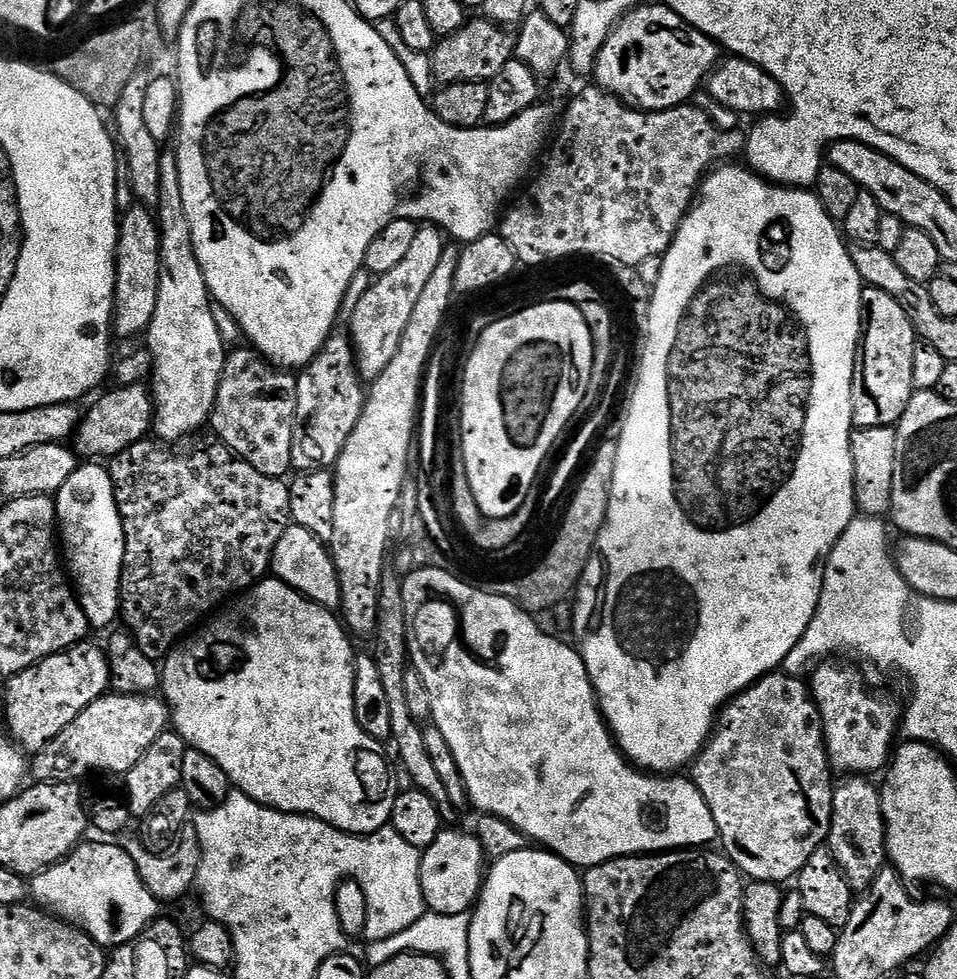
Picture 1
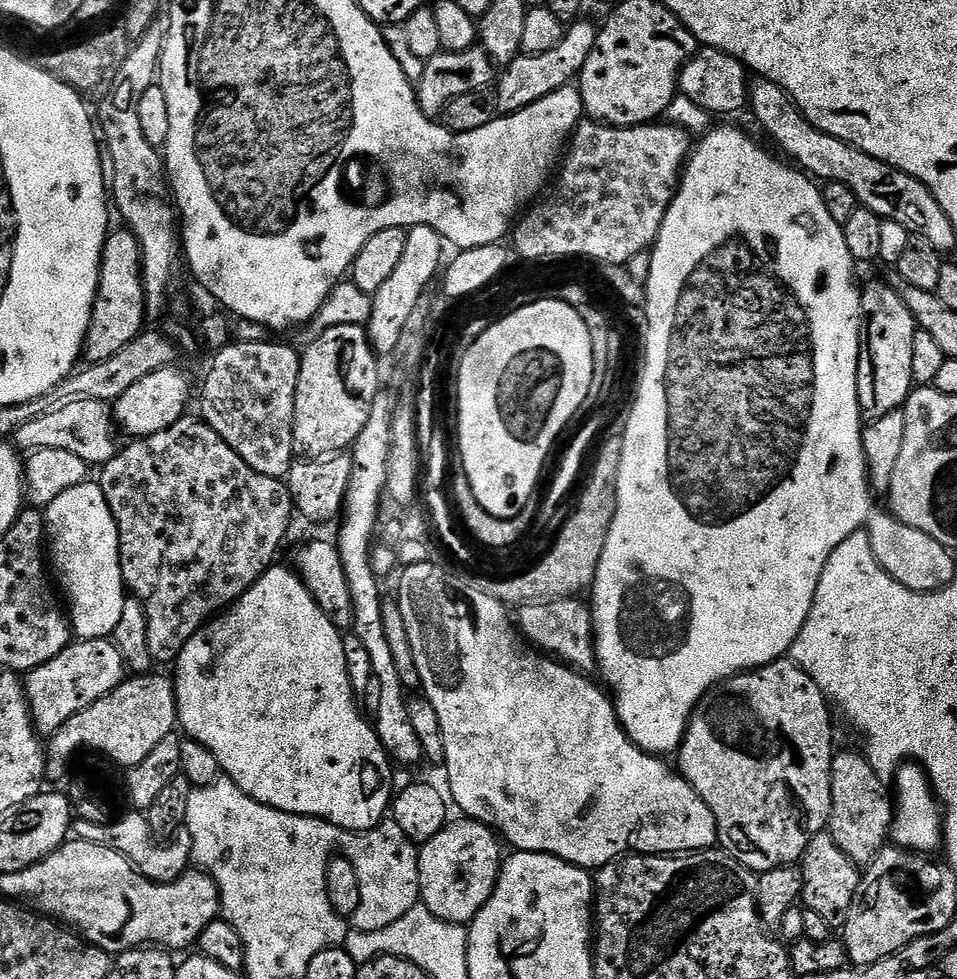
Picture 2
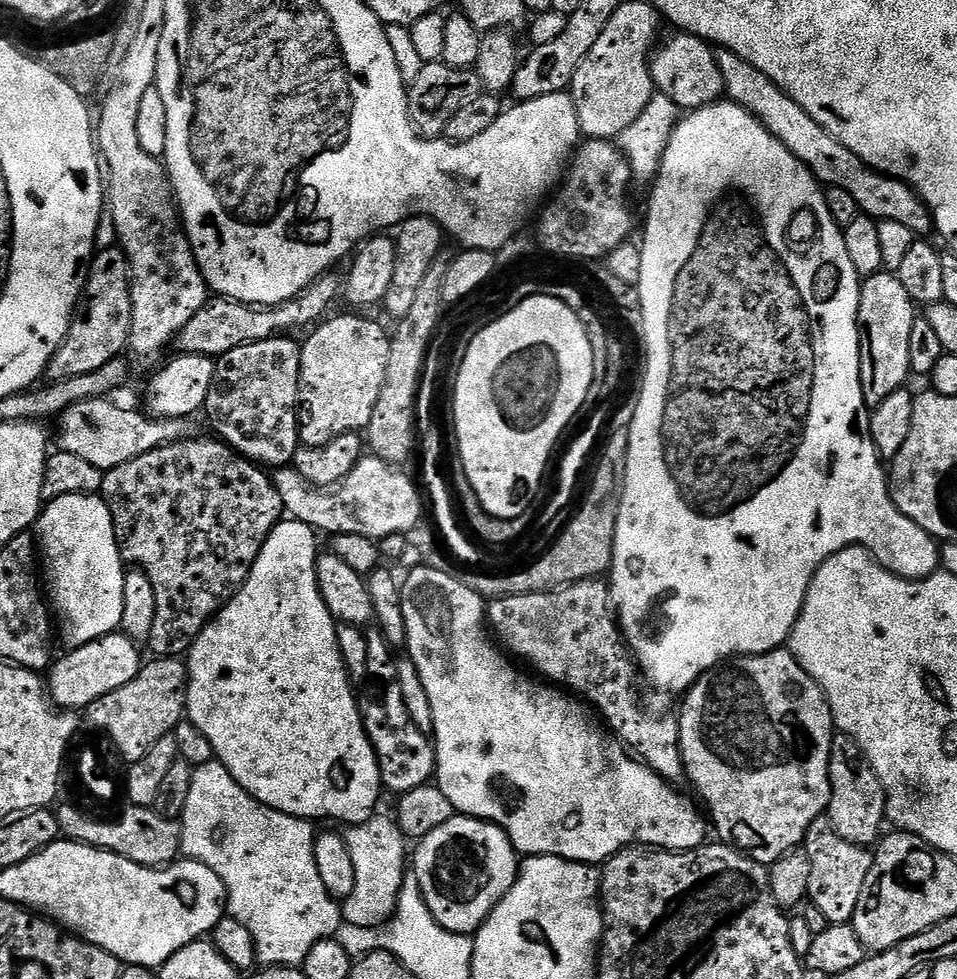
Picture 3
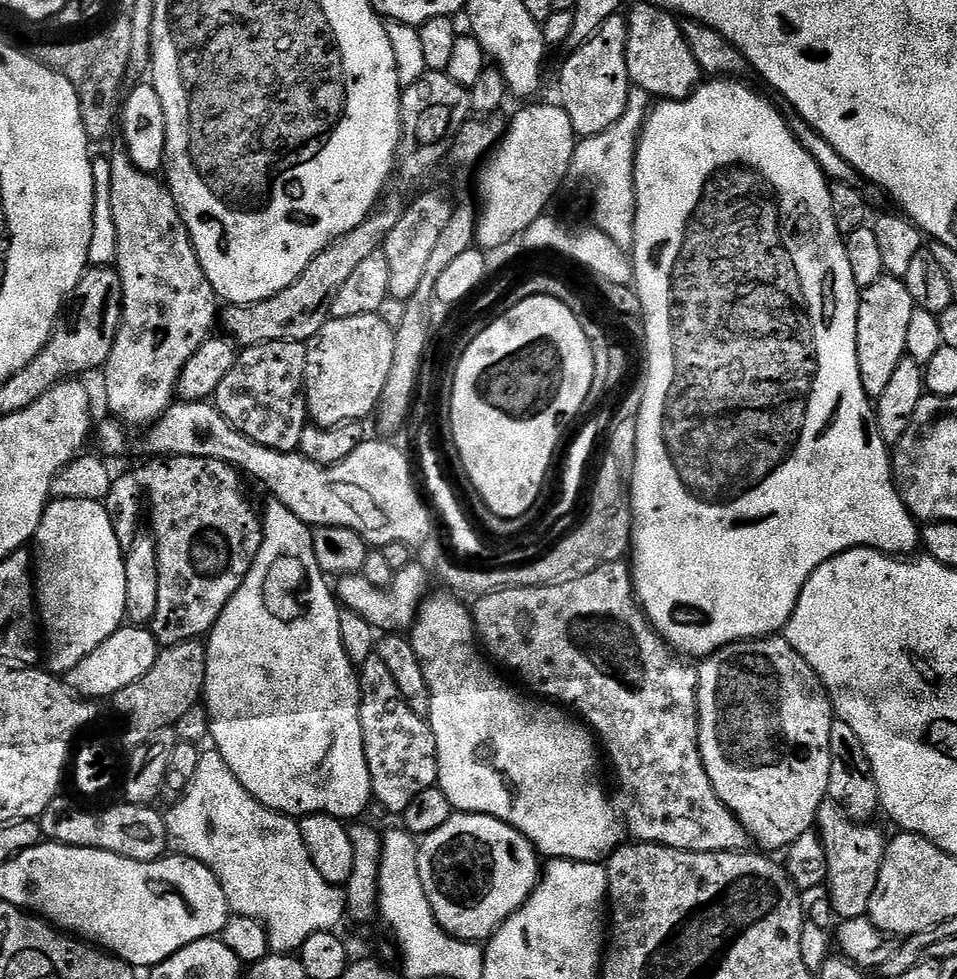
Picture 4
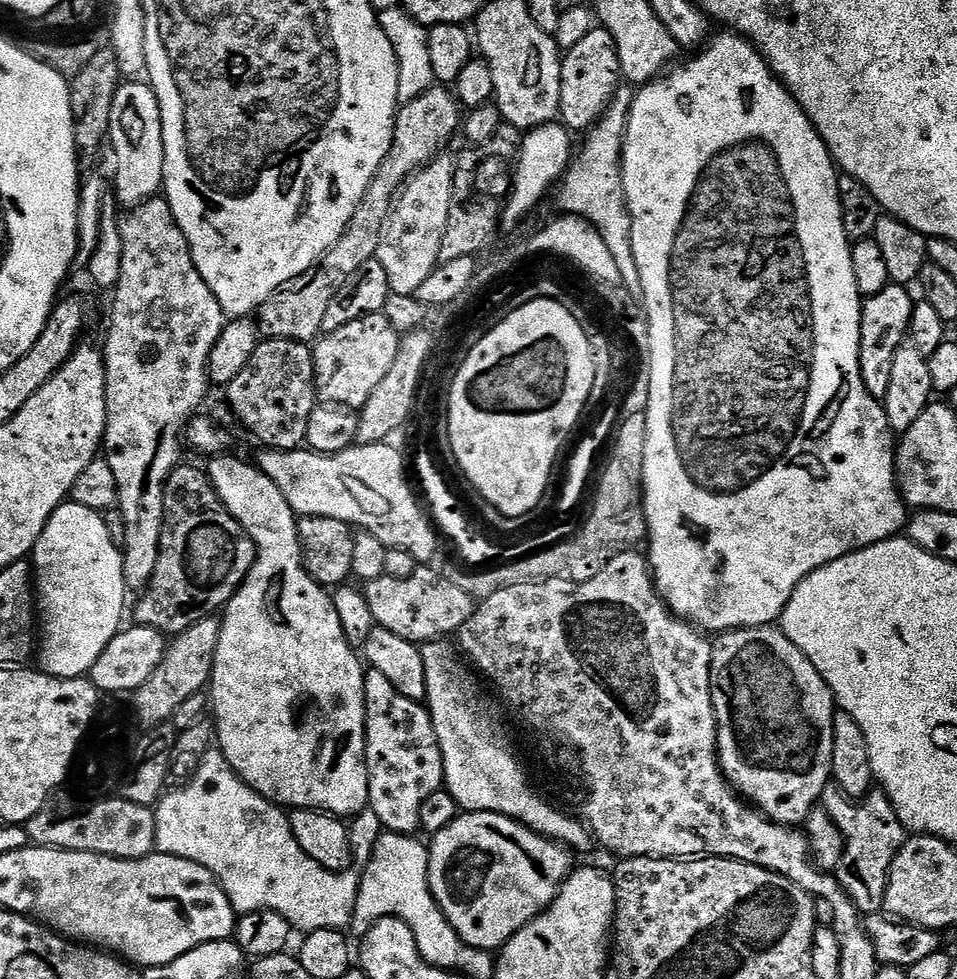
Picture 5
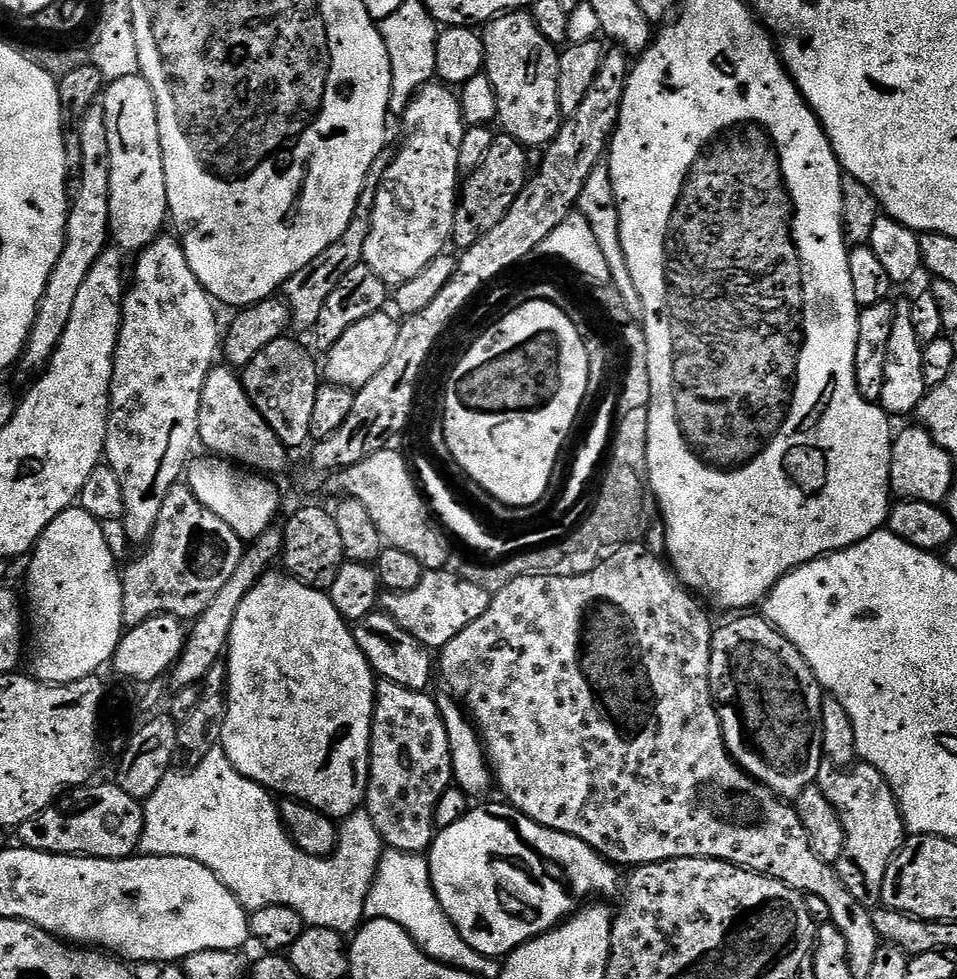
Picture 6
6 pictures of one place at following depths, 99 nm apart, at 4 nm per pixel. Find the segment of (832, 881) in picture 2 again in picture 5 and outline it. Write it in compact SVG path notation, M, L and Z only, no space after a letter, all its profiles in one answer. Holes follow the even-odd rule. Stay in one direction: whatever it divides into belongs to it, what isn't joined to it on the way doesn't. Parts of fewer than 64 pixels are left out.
M830 782L822 790L819 807L830 814L834 826L838 826L844 839L842 862L838 862L834 873L837 882L842 890L846 890L861 914L881 911L886 898L890 866L906 839L905 826L898 818L894 806L883 790L873 790L867 796L853 798Z

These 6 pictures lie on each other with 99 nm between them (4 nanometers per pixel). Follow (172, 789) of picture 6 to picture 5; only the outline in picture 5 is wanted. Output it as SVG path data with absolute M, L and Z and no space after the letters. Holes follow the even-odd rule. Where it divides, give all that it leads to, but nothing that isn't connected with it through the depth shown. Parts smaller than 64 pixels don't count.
M219 747L207 749L191 780L180 786L177 792L171 792L161 796L160 803L154 808L155 851L189 860L210 870L238 914L274 910L291 922L293 929L300 934L323 928L344 930L351 925L354 896L340 885L341 873L318 866L318 862L314 862L314 858L310 858L310 854L298 846L298 838L294 838L294 830L288 821L289 813L254 791L230 766L230 762L226 762Z

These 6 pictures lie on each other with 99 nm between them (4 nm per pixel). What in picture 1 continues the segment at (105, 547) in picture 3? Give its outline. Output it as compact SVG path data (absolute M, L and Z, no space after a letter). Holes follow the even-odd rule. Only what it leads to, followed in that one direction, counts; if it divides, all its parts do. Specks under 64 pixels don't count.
M84 462L70 474L66 486L54 493L56 502L56 523L58 540L62 545L62 560L66 565L67 575L76 593L89 625L93 629L111 629L120 616L120 579L124 565L124 531L122 518L118 514L118 502L114 498L114 482L107 467L100 462Z

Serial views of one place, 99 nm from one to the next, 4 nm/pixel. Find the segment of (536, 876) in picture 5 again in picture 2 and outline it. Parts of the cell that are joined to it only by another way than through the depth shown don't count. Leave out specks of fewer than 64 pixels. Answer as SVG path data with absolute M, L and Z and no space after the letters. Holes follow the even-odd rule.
M449 823L430 843L420 848L420 899L423 907L438 918L468 926L482 906L486 906L490 894L494 894L500 877L502 855L501 841L487 824L463 823Z

